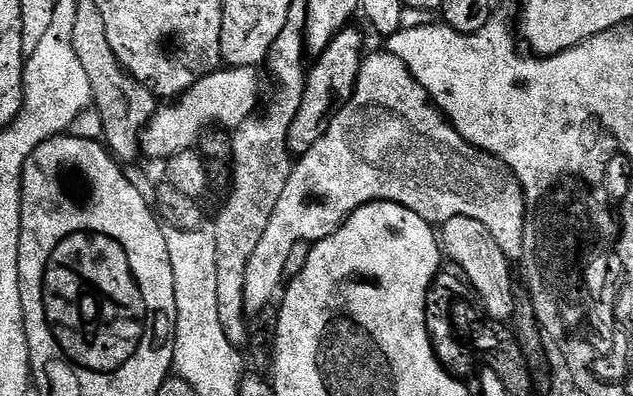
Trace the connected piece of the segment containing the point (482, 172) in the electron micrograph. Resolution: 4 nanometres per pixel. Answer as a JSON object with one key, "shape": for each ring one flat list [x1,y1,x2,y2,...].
{"shape":[[382,52,382,54,367,53,362,60,360,76,358,77,358,83,354,89,353,96,340,108,338,115,330,122,328,132,324,132,324,136,320,136,320,141,308,153,301,155,293,163,290,175,288,176,288,184,284,184,284,193,280,195,280,200,276,204,275,210,272,211,272,220,268,220,268,229,265,230,264,236,260,236,260,244,256,244,256,252,252,252,252,260,248,262,248,273,245,276,244,282,246,313,250,316,260,313,273,300,274,293,276,293,276,298,279,291,283,289,288,255,292,253,292,248,303,244,313,244,324,240,328,236,332,236,346,223,346,219,351,214,355,214,357,210,370,202,400,204,404,208,416,212,416,216,420,216,425,222,431,224,441,224,452,220,456,216,468,216,472,220,480,220,480,224,484,224,484,228,488,228,488,232,492,232,492,236,498,241,500,248,506,253,507,258,511,260,521,259,522,249,524,248,524,232,526,231,526,197,523,194,523,189,523,183,514,177,514,171,509,166,505,166,496,155,489,154,472,144,468,144,468,140,464,140,460,136,460,132,456,132,456,128,447,122,441,110,431,102,429,94,415,80,412,72,400,59,388,52]]}

